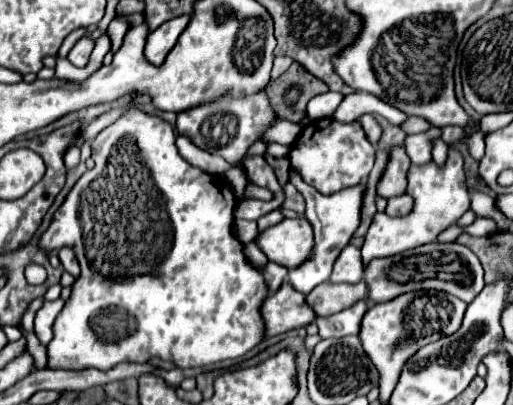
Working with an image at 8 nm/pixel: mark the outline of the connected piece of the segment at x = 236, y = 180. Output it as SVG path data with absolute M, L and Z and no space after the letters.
M230 168L226 174L224 174L226 182L230 184L230 188L234 190L236 198L242 198L242 192L244 192L244 186L248 184L248 178L246 178L246 170L244 168Z

